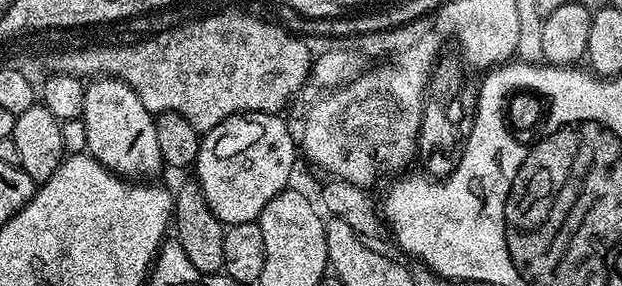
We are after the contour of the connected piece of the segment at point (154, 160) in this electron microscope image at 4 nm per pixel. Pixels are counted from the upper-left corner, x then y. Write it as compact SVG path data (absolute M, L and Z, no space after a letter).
M95 77L85 86L85 105L81 116L85 125L87 151L102 167L132 181L151 181L165 164L157 145L155 115L141 105L141 97L125 81Z

